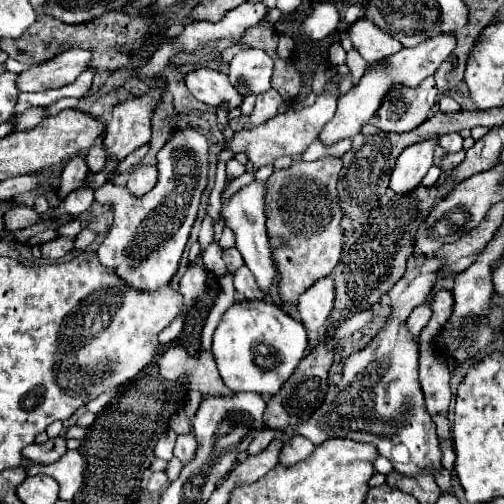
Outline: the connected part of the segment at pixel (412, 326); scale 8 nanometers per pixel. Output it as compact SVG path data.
M428 304L416 308L416 310L410 314L410 318L408 318L408 330L412 332L412 336L418 336L418 334L422 332L422 328L428 324L430 316L432 316L432 308L430 308Z

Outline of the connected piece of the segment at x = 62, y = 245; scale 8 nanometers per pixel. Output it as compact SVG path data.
M60 236L56 240L50 240L50 242L42 244L40 250L42 250L44 260L54 262L54 260L58 260L58 258L62 258L62 256L66 256L66 254L70 254L74 250L74 238Z

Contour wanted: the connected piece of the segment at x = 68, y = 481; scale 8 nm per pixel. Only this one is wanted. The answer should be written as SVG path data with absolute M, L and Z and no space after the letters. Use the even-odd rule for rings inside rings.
M68 450L58 462L48 466L28 466L26 476L46 474L60 486L60 500L72 500L84 482L84 456L78 450Z

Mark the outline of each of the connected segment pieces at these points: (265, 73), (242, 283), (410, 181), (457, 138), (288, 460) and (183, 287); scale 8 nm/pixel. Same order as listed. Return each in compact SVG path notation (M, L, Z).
M244 48L232 58L228 78L242 96L262 94L270 88L272 70L274 62L264 50Z
M242 266L242 268L234 274L234 288L236 288L236 292L242 294L246 300L264 300L264 298L266 298L266 294L258 288L252 272L250 272L246 266Z
M436 138L412 144L398 156L396 168L390 178L390 188L394 194L408 194L422 182L422 178L434 164L434 140Z
M460 134L440 136L440 146L444 148L444 152L460 152L462 150L462 136Z
M294 436L292 440L288 440L288 444L284 444L284 452L280 454L280 464L292 466L296 462L306 460L312 452L314 452L314 444L310 440L304 440L302 436Z
M192 264L184 272L184 276L180 280L180 292L184 294L184 300L186 300L184 312L194 304L194 300L198 296L202 296L206 292L206 274L208 274L208 270L204 268L204 264Z

